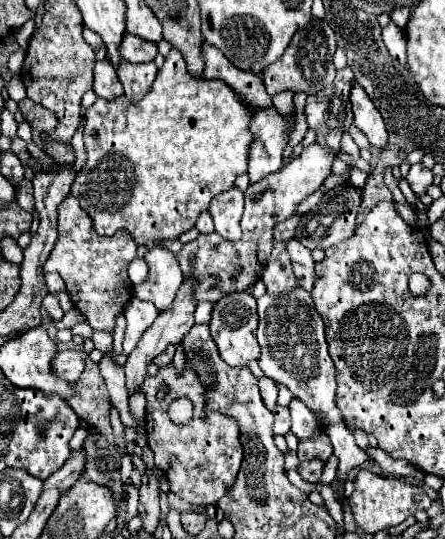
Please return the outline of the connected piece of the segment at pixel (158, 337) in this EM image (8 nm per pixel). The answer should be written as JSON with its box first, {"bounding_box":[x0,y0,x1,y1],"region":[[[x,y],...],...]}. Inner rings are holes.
{"bounding_box":[124,280,196,394],"region":[[[186,280],[186,282],[180,286],[180,290],[178,290],[178,294],[176,294],[176,298],[174,298],[172,308],[158,314],[158,318],[154,320],[154,324],[142,334],[142,338],[140,338],[140,342],[136,344],[134,352],[128,356],[128,360],[126,360],[126,364],[124,364],[124,368],[126,368],[128,394],[132,394],[134,390],[140,388],[140,384],[142,384],[142,380],[144,380],[144,376],[146,376],[146,364],[148,364],[148,360],[152,360],[154,356],[158,356],[160,352],[164,352],[166,346],[178,344],[178,342],[184,338],[184,334],[194,326],[194,316],[192,316],[192,314],[194,314],[196,302],[194,302],[194,296],[192,296],[192,294],[194,294],[192,286],[194,286],[194,280]]]}

